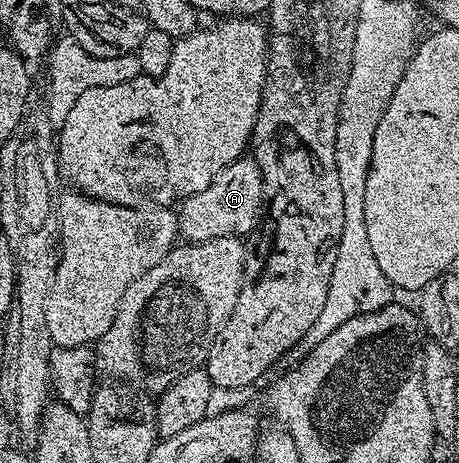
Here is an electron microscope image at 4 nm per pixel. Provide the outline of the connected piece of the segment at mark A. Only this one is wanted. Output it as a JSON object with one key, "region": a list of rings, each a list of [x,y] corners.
{"region":[[[251,158],[233,160],[226,168],[219,170],[219,174],[215,174],[207,190],[199,190],[199,194],[191,194],[180,201],[178,233],[194,244],[224,236],[245,238],[253,227],[253,231],[258,227],[266,200],[265,183],[257,163]]]}

